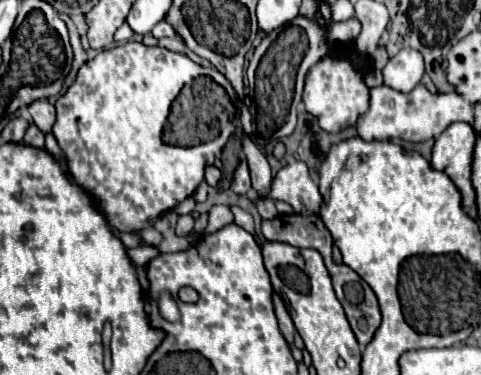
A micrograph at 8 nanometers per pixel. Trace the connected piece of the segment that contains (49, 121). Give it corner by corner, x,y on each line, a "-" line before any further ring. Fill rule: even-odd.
34,101
30,107
28,107
30,115
32,115
32,123
46,135
50,133
54,121
56,121
56,111
54,111
54,105
50,105
48,101

